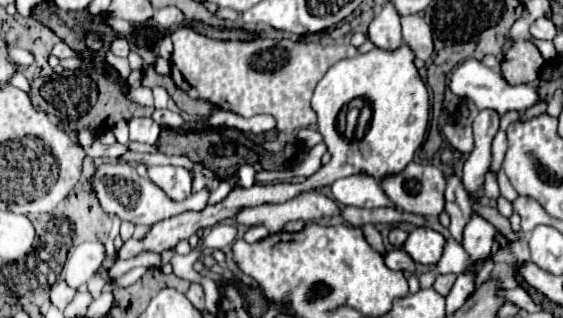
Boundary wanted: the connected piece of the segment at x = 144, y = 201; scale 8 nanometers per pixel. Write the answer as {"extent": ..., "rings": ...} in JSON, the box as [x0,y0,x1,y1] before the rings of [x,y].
{"extent":[91,161,211,225],"rings":[[[115,161],[115,163],[101,163],[91,177],[91,191],[97,195],[101,209],[107,215],[117,215],[121,221],[131,221],[131,223],[141,223],[141,225],[153,225],[161,219],[185,213],[189,209],[193,211],[203,211],[207,207],[207,199],[211,195],[211,189],[205,187],[199,193],[193,195],[193,207],[189,201],[171,201],[149,177],[139,177],[135,167],[125,163],[125,161]]]}

